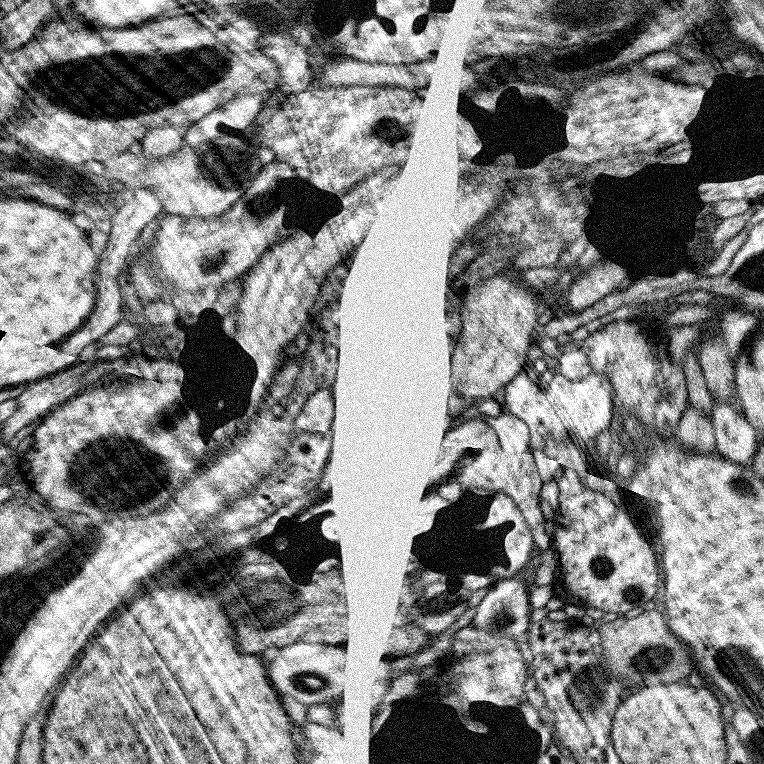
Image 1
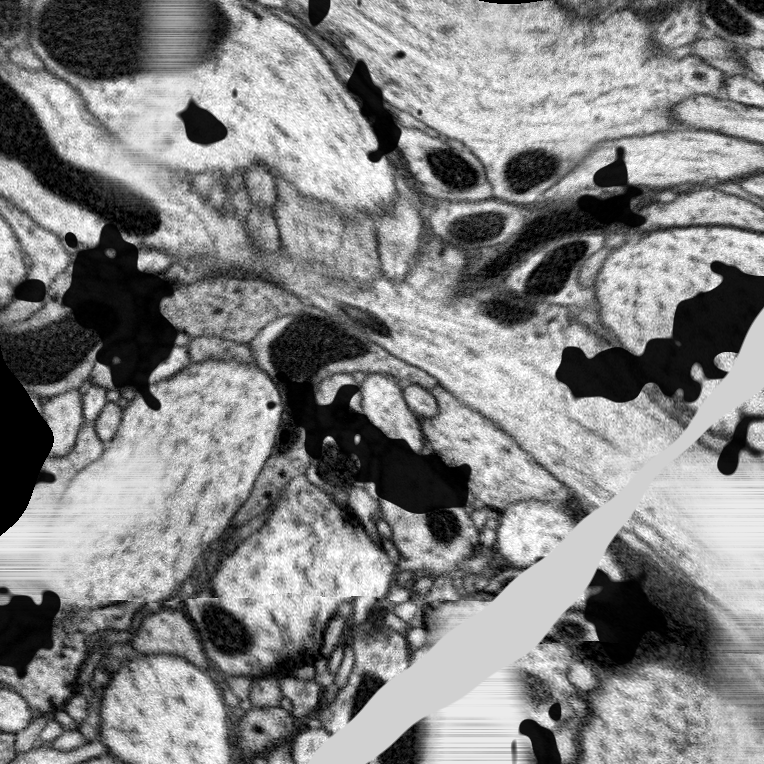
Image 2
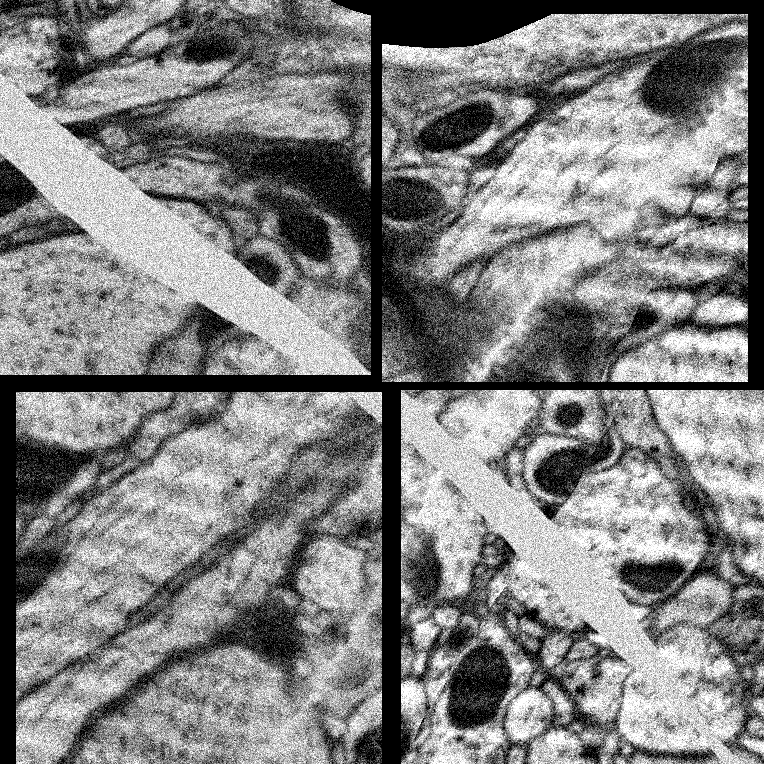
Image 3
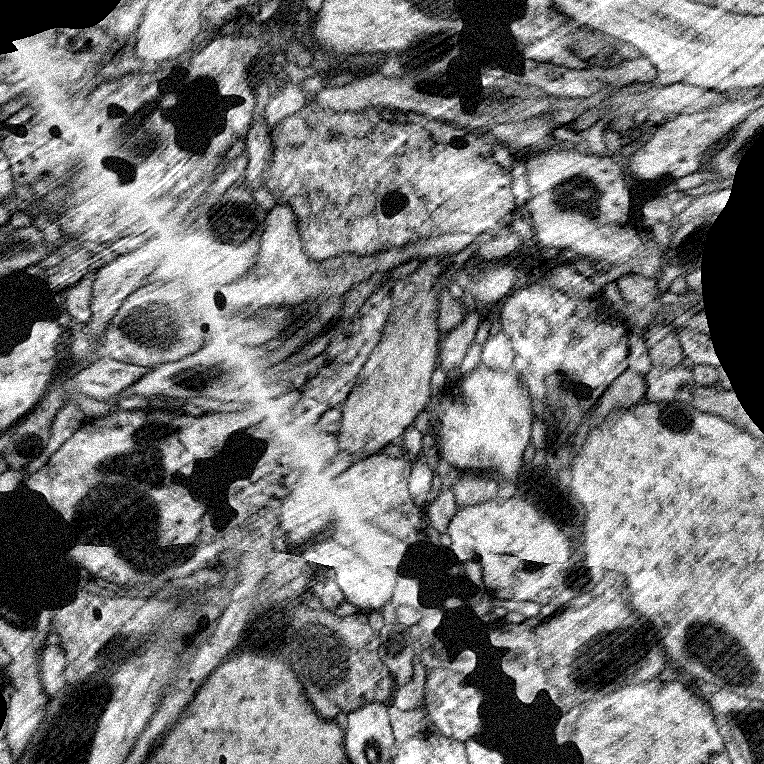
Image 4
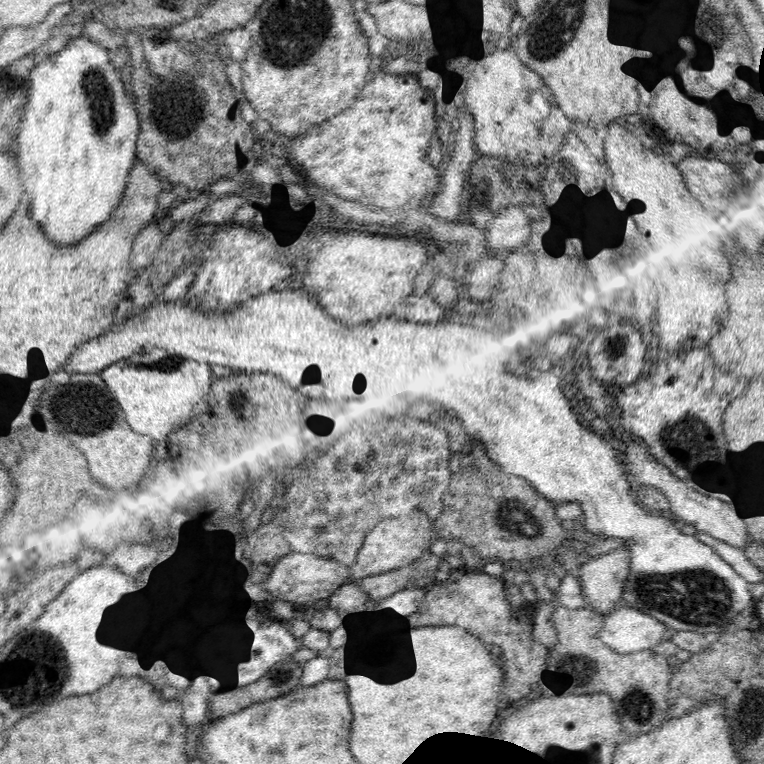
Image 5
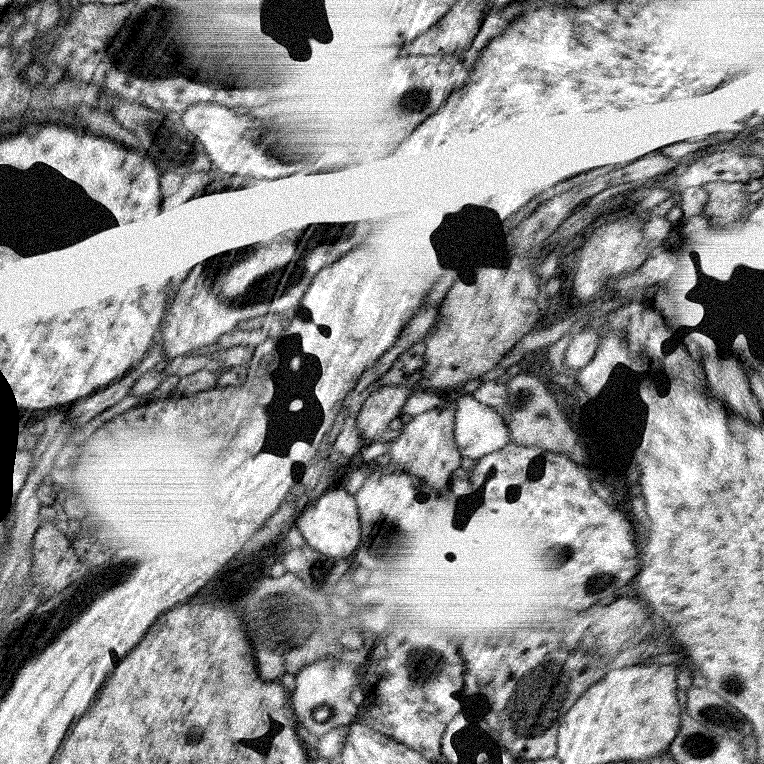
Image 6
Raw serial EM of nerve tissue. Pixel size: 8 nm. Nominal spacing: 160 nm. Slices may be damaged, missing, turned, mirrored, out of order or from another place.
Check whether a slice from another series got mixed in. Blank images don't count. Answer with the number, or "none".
5

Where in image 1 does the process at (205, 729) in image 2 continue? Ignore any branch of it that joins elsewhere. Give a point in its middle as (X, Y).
(677, 729)

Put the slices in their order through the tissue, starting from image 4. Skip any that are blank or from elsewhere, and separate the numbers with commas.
4, 1, 6, 3, 2

